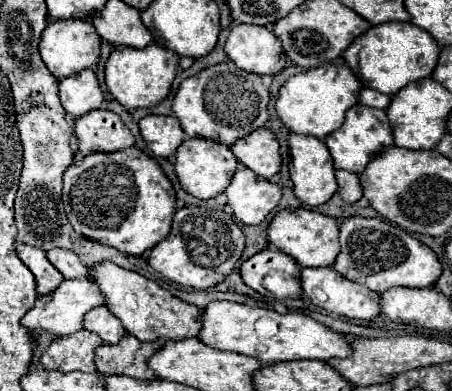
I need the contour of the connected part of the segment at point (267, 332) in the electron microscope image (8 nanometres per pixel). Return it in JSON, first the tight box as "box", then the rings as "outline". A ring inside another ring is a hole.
{"box":[198,302,352,364],"outline":[[[212,302],[202,314],[202,332],[198,338],[216,350],[228,350],[252,356],[266,364],[290,362],[290,360],[328,360],[328,358],[348,358],[352,354],[350,340],[344,334],[330,330],[328,326],[316,322],[300,312],[286,312],[284,316],[266,310],[252,308],[236,302]]]}

